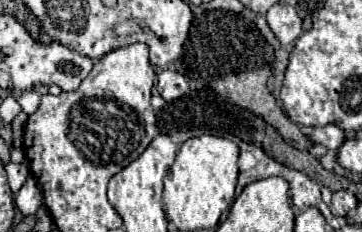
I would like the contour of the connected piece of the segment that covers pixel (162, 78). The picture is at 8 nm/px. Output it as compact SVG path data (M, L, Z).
M165 69L157 75L157 91L165 101L173 101L173 99L187 95L189 85L181 73Z

